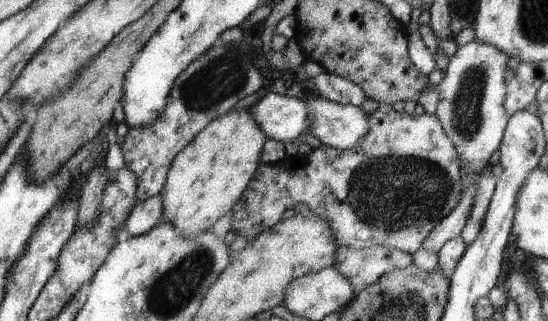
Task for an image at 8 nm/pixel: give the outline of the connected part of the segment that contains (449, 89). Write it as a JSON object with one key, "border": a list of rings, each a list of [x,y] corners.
{"border":[[[475,41],[458,47],[455,55],[449,60],[445,75],[437,84],[439,89],[439,103],[435,114],[443,123],[448,136],[452,138],[456,149],[463,161],[464,180],[467,189],[463,189],[460,203],[455,211],[444,217],[431,235],[427,237],[421,249],[431,253],[438,253],[446,241],[459,236],[471,215],[475,195],[477,195],[476,178],[491,167],[491,155],[501,147],[510,116],[505,109],[505,100],[508,95],[507,71],[509,56],[504,50],[497,49],[485,42]]]}

